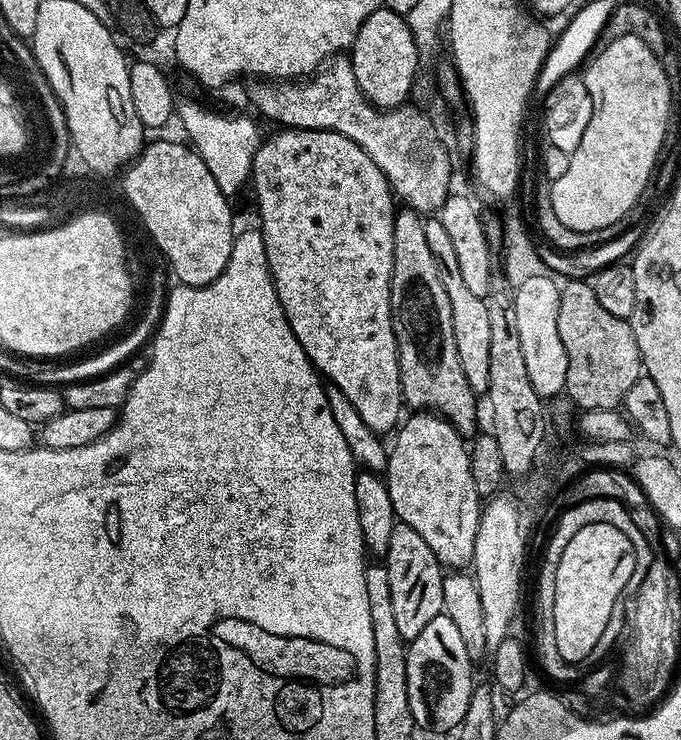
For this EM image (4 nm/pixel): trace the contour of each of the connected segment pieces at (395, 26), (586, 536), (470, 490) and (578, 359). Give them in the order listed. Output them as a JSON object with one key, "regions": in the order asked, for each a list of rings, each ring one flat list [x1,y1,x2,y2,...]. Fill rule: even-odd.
{"regions":[[[383,7,374,10,370,14,370,18,366,18,362,22,362,26,356,29,356,37,350,46,350,59,354,70,354,78,358,78,358,86,364,97,375,108,387,110,401,107,407,101,404,99,412,92,412,79,416,76,416,67,422,62,422,55,419,49,416,48,414,36,411,34,407,19,394,14,389,8]],[[591,524,590,526,582,526,582,530,578,530,578,534,574,534,574,538,570,538,570,542,562,550,562,558,558,562,558,574,554,582,554,638,558,638,558,654,562,654,562,658,567,664,579,665,580,660,588,660,591,657,594,646,597,645,598,638,601,637,602,630,609,621,610,610,614,607,614,602,625,595,624,587,630,580,630,576,634,574,634,546,630,546,626,539,626,534,622,534,622,530,618,530,609,524]],[[427,410,411,415,399,425,396,441,388,448,388,467,382,473,388,481,394,514,399,523,410,526,424,539,445,569,467,569,482,511,482,497,474,490,474,474,470,474,469,445,444,417]],[[587,279,568,280,560,284,558,335,562,337,562,346,566,346,564,392,569,396,567,399,586,412,599,408,619,409,626,398,626,390,642,375,640,351,631,323,609,314,598,303]]]}

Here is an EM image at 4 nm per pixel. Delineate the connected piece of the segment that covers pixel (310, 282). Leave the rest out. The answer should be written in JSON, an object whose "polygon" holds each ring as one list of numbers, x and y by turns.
{"polygon":[[284,128,276,130,269,140,267,137,254,154,250,184,251,187,256,187,256,208,260,211,258,231,261,241,266,246,266,262,270,266,270,274,278,294,277,305,284,312,284,321,290,322,290,330,294,330,294,338,298,338,302,350,306,350,316,371,331,387,342,390,342,394,350,398,354,410,362,414,362,422,366,422,366,426,370,426,370,430,374,430,377,434,385,434,384,432,388,431,391,433,401,423,400,408,405,407,405,402,390,302,392,267,394,266,394,220,398,204,394,199,392,187,388,185,388,179,384,177,382,170,378,170,378,166,374,166,370,154,366,154,366,150,358,146,358,142,342,134,317,128]]}

